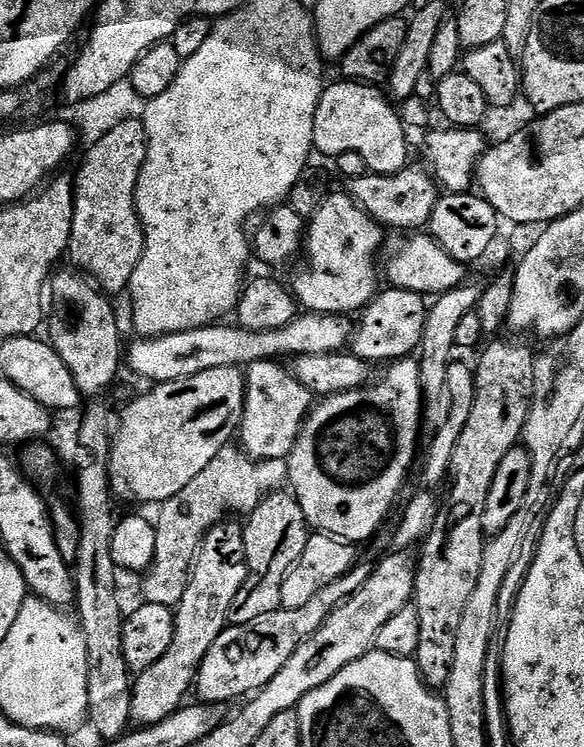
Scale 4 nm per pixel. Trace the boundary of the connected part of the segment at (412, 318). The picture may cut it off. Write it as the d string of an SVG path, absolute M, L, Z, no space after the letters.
M391 286L377 291L376 297L359 313L350 341L352 355L369 362L409 359L424 340L429 307L429 301L418 292Z

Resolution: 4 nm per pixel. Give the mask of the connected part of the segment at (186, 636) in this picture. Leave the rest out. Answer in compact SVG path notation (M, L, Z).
M228 518L212 528L204 536L196 559L188 574L188 585L176 605L176 629L170 642L170 650L147 670L135 677L132 685L132 718L137 725L157 724L162 718L170 718L185 703L187 692L193 691L196 671L200 668L206 650L214 646L214 638L229 627L228 615L238 590L248 577L244 524L239 519Z

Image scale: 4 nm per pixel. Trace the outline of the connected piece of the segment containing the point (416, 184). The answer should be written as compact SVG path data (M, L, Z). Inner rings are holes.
M409 166L393 176L379 176L376 172L369 172L367 176L359 176L347 181L347 195L351 196L352 201L360 209L366 214L370 214L370 218L377 220L385 229L423 229L420 227L423 224L425 227L431 221L434 214L434 206L440 201L442 192L436 181L433 180L431 172L423 167L420 168Z

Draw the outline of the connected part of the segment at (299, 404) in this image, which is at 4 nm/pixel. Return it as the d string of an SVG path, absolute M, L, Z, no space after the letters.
M259 360L246 368L244 413L240 418L238 444L255 461L287 460L301 426L314 407L314 393L282 365L275 360Z

